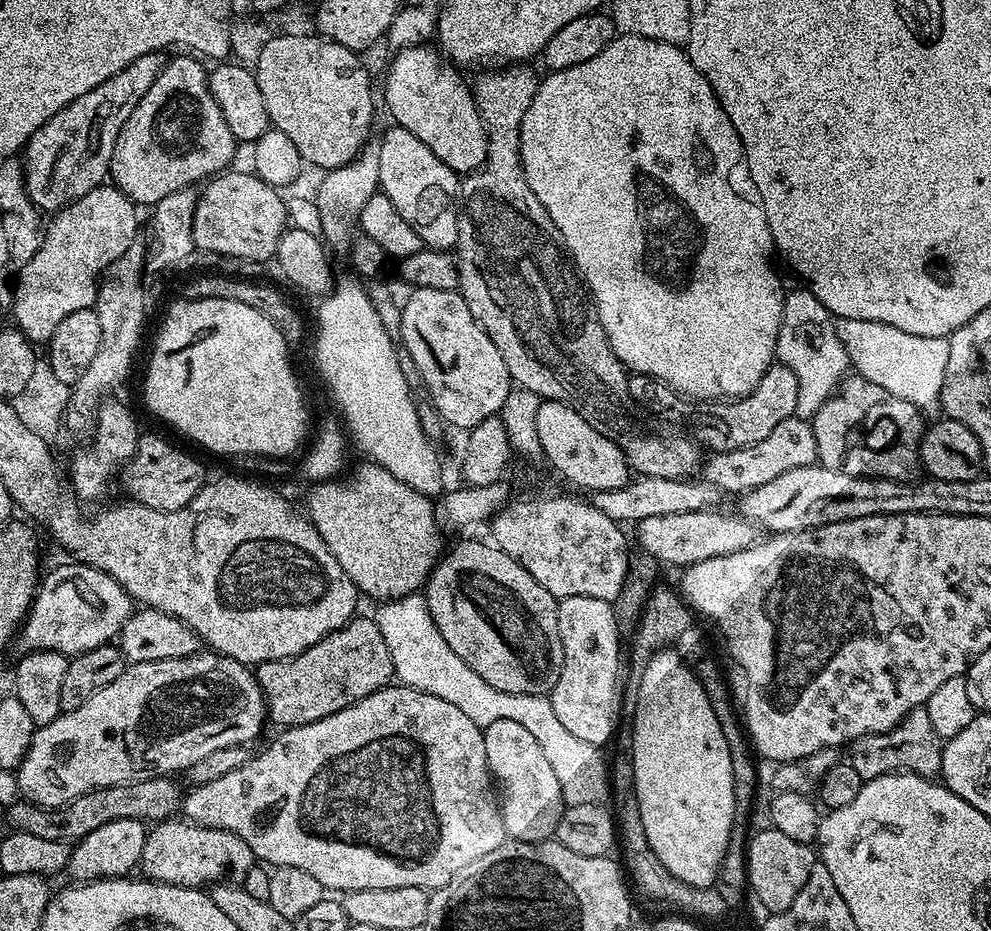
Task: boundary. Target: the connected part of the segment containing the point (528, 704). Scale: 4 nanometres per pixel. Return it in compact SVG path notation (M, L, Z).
M423 595L386 600L377 608L380 609L374 613L374 619L378 630L382 630L382 638L386 638L395 679L403 687L443 698L445 702L450 702L450 706L458 706L470 722L482 729L488 728L490 722L509 720L519 722L525 730L530 730L558 777L567 807L604 804L609 799L610 768L606 756L604 760L600 753L603 751L597 745L582 742L582 738L570 734L570 730L562 726L548 696L511 696L502 690L494 690L490 682L478 678L478 674L474 674L474 670L470 670L470 666L466 666L466 662L462 662L450 646L446 646L446 638L438 634L438 626L434 626L434 618L430 618L428 602Z

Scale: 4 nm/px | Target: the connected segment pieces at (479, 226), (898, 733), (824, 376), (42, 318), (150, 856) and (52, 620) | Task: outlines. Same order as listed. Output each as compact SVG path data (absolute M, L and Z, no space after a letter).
M512 62L507 66L496 66L491 70L481 71L484 73L477 78L476 84L474 80L476 105L484 123L484 133L488 139L488 149L486 150L486 158L482 167L476 169L474 172L467 173L460 180L458 196L462 201L462 211L460 212L458 238L456 239L454 249L457 270L460 272L458 291L463 296L472 317L486 330L486 334L492 339L494 346L498 346L498 354L502 354L502 362L506 362L508 375L512 377L513 381L519 387L524 388L526 391L532 391L540 397L541 401L557 400L566 406L570 406L578 414L582 414L586 418L586 422L590 422L590 426L594 426L594 430L598 430L598 434L610 438L619 446L622 454L628 459L629 469L636 471L637 468L637 473L640 476L657 476L658 478L670 478L671 480L683 480L695 477L702 464L702 456L700 460L700 452L702 453L701 445L693 437L692 441L678 425L671 424L668 421L671 419L650 412L638 402L634 402L634 398L628 389L629 373L626 371L623 362L614 354L614 350L604 333L604 327L600 325L595 315L590 314L589 305L586 303L585 289L582 287L581 281L578 279L569 257L566 255L566 249L560 239L560 231L554 226L550 214L546 214L546 206L542 206L542 202L538 202L534 190L530 190L530 182L526 182L526 174L524 173L522 158L520 157L520 131L522 130L522 118L526 118L526 110L530 110L530 102L534 102L534 94L536 93L538 83L538 75L536 76L535 70L528 67L532 66L524 62Z
M927 707L915 708L905 714L889 732L859 736L850 745L850 763L858 770L861 781L873 780L879 776L889 776L892 772L913 772L916 776L936 778L940 776L944 744L942 737L930 722Z
M807 288L792 291L789 289L785 293L775 359L792 370L798 380L795 416L800 420L811 421L814 414L838 389L839 383L849 371L849 356L838 338L832 314Z
M105 182L99 188L90 190L90 194L82 194L82 198L61 208L51 217L52 225L49 228L47 225L34 258L30 258L30 262L26 262L24 269L15 276L16 289L12 292L12 316L16 319L13 320L15 327L19 328L20 333L31 340L33 345L47 345L54 330L58 330L62 318L66 318L66 314L74 314L74 310L86 310L95 305L100 277L114 261L126 254L132 243L137 241L136 212L137 205L133 204L125 192Z
M173 818L153 823L148 828L138 868L147 879L158 884L203 889L225 878L232 882L243 881L256 863L256 855L238 834L221 828L207 828L184 818Z
M67 562L60 564L52 573L41 579L36 598L32 601L27 615L18 632L21 649L24 652L61 652L63 656L74 657L86 650L94 650L98 646L115 641L120 635L122 626L134 611L134 601L127 590L113 576L88 564Z

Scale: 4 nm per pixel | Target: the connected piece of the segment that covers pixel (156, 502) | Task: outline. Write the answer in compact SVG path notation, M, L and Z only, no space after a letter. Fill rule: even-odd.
M141 435L140 445L131 460L124 465L118 480L124 483L126 491L132 495L131 499L138 504L145 504L147 508L173 512L182 510L202 490L206 483L204 468L188 452L175 448L168 440L160 436Z

